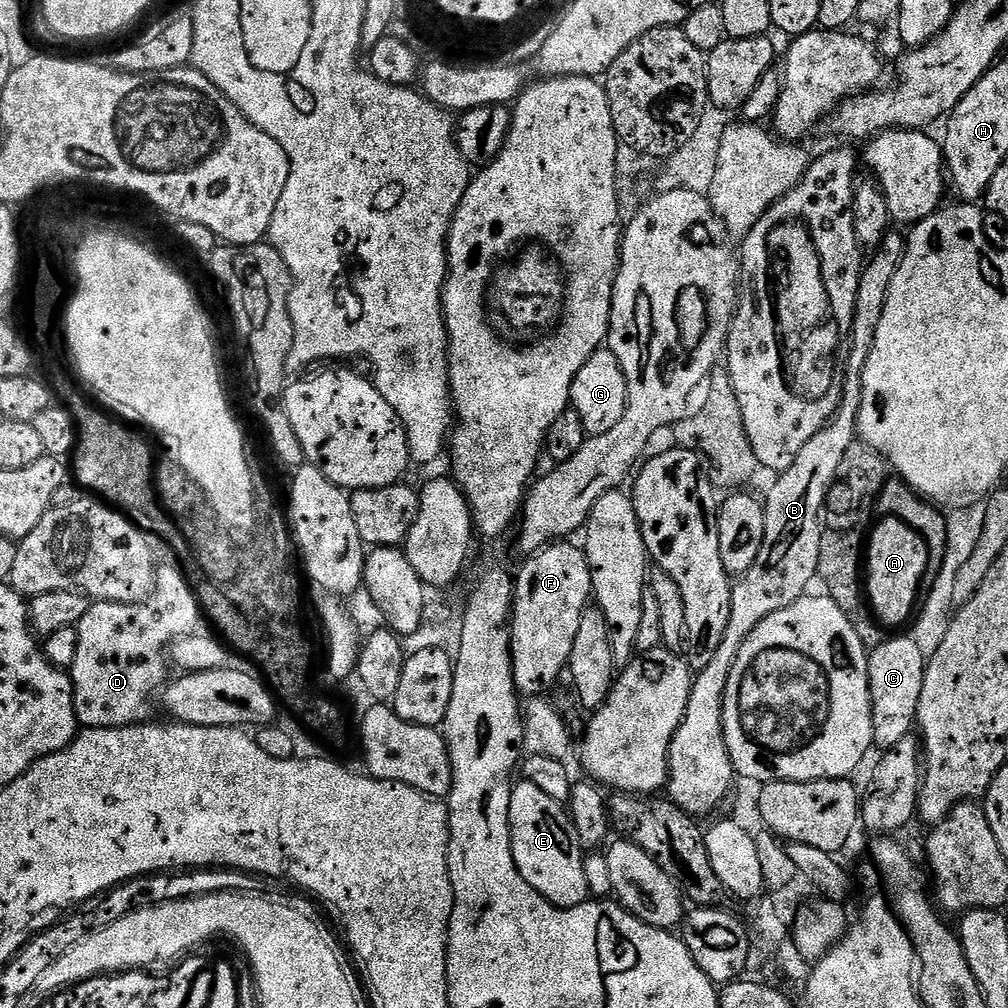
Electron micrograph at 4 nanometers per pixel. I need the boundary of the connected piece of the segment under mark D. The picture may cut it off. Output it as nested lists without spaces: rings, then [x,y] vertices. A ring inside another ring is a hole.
[[[175,563],[168,564],[159,569],[156,574],[156,587],[152,589],[151,596],[146,600],[140,601],[138,604],[123,604],[122,602],[106,602],[98,600],[89,603],[86,614],[80,619],[75,630],[78,634],[78,654],[74,654],[74,662],[70,666],[70,675],[72,677],[72,697],[74,698],[74,714],[76,715],[77,725],[84,728],[125,728],[131,724],[143,724],[149,719],[148,716],[152,712],[152,704],[148,701],[148,696],[152,696],[161,691],[165,687],[166,681],[169,679],[168,668],[170,669],[170,660],[166,653],[171,649],[173,640],[179,636],[190,636],[197,631],[196,628],[202,624],[202,613],[200,611],[200,601],[195,592],[192,591],[188,577]]]

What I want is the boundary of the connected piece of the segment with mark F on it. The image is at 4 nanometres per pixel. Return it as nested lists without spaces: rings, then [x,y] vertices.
[[[553,542],[529,555],[528,560],[514,576],[514,595],[512,598],[512,669],[517,693],[528,698],[536,698],[559,678],[565,675],[568,660],[574,649],[583,616],[593,599],[592,567],[588,564],[587,554],[583,547],[568,544],[572,542]]]

